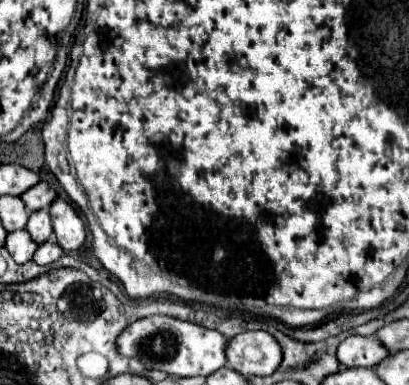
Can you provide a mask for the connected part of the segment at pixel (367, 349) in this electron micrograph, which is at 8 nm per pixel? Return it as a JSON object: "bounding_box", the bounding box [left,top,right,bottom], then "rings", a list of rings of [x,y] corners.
{"bounding_box":[337,336,389,368],"rings":[[[349,336],[337,346],[337,360],[341,362],[373,362],[373,364],[341,364],[343,368],[373,368],[377,366],[389,350],[375,340],[375,336],[365,338],[365,336]]]}

